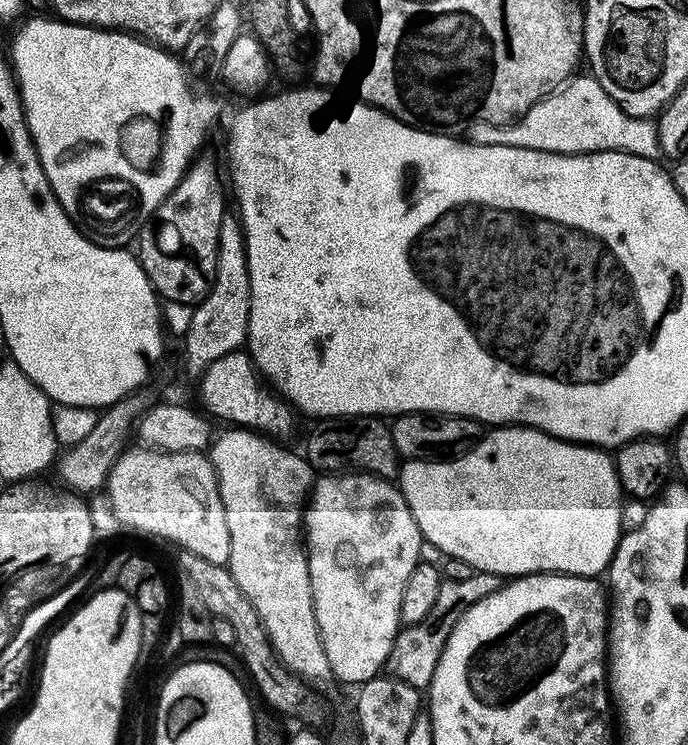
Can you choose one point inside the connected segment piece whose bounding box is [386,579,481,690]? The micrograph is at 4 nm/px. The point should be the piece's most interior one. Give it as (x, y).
(414, 657)

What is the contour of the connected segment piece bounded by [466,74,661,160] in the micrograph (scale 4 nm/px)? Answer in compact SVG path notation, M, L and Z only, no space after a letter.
M590 74L580 75L575 75L564 87L545 96L527 114L510 125L473 121L466 129L467 141L478 145L510 145L564 155L621 151L647 160L657 159L661 150L655 123L647 117L626 114L617 101L602 90L596 79Z

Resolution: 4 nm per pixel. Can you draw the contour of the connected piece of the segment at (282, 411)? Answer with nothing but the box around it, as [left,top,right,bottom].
[198,351,297,438]

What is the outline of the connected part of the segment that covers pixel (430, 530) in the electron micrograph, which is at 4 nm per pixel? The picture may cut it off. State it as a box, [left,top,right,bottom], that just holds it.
[398,426,622,578]

